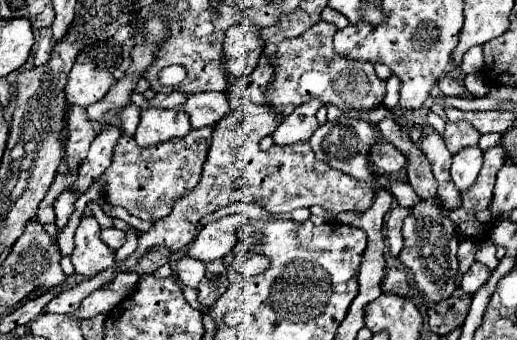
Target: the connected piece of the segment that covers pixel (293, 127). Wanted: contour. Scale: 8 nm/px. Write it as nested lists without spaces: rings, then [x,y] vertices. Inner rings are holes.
[[[307,102],[305,106],[299,106],[289,118],[285,118],[279,124],[279,128],[273,132],[273,140],[277,144],[307,142],[319,128],[319,122],[315,118],[315,112],[319,108],[321,108],[319,102]]]

